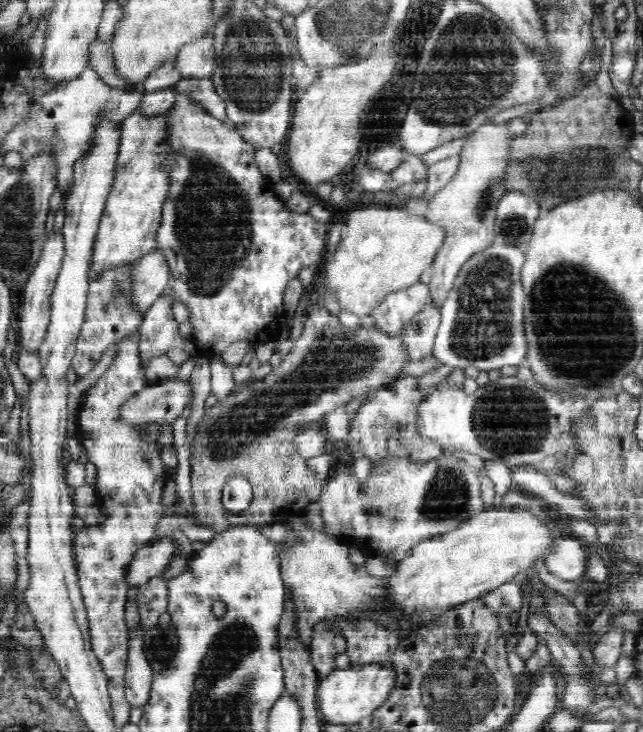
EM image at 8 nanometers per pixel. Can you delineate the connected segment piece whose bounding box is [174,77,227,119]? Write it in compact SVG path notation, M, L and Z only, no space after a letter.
M183 78L174 87L179 94L190 95L191 98L194 98L195 102L198 102L199 106L203 106L208 114L220 119L227 118L225 101L217 95L211 79Z

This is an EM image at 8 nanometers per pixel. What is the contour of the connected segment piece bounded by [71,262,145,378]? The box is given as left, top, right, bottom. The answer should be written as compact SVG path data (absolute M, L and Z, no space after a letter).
M137 262L128 266L118 266L112 270L104 270L98 277L89 277L89 291L87 294L87 309L85 320L76 343L76 352L71 362L76 374L86 376L99 363L104 351L123 339L134 335L141 328L144 313L132 303L132 275Z

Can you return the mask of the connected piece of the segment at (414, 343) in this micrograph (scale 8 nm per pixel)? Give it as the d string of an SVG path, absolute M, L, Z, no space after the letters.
M426 304L415 318L403 330L400 336L404 347L408 349L408 362L415 362L432 354L442 315L441 307Z

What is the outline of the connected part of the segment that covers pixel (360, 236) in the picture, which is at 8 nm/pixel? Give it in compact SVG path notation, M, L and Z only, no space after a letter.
M375 204L371 207L361 205L348 214L346 222L348 236L335 248L336 252L332 252L334 256L326 266L326 286L338 297L342 310L350 310L360 316L360 319L370 314L388 294L407 289L418 282L425 271L431 270L433 260L445 242L445 230L440 226L434 226L422 215L412 215L402 206L381 208Z

